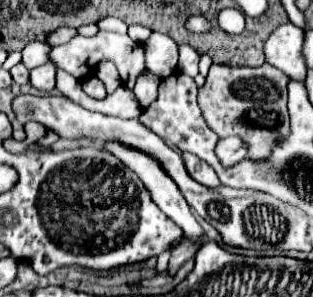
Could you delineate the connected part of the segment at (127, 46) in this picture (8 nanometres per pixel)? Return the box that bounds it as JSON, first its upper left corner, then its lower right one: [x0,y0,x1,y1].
[51,31,145,87]

